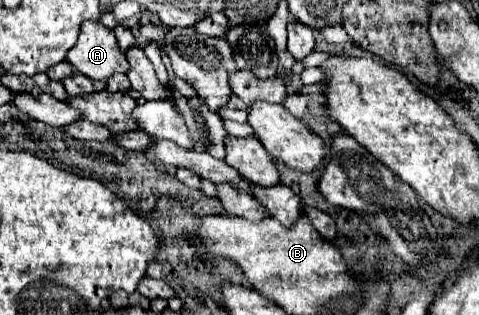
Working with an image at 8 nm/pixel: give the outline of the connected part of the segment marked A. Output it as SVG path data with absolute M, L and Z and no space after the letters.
M83 21L81 25L81 33L77 43L67 51L67 61L83 75L99 81L99 79L107 79L115 73L127 73L127 59L123 55L123 51L117 45L117 39L113 35L111 29L107 29L103 23L97 21Z

